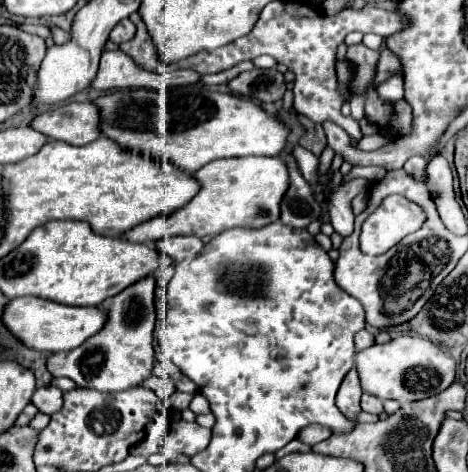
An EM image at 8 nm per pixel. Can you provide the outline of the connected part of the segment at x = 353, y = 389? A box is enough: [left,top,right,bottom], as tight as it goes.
[336,368,363,420]

